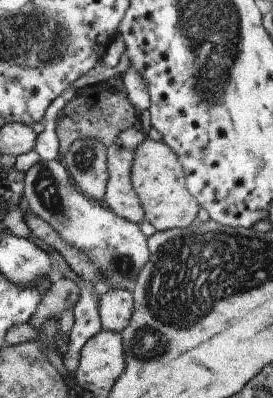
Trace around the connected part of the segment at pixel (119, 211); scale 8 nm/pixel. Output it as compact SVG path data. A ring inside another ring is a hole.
M130 127L120 131L110 146L107 146L109 179L103 203L114 214L137 225L145 216L140 199L132 186L131 170L136 148L146 138L141 127Z

